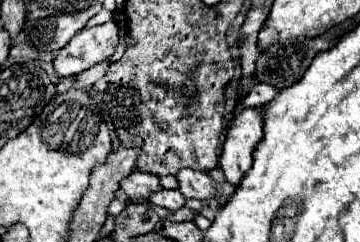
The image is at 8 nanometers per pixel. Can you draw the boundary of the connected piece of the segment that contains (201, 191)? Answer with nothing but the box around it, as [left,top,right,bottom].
[177,169,217,199]

